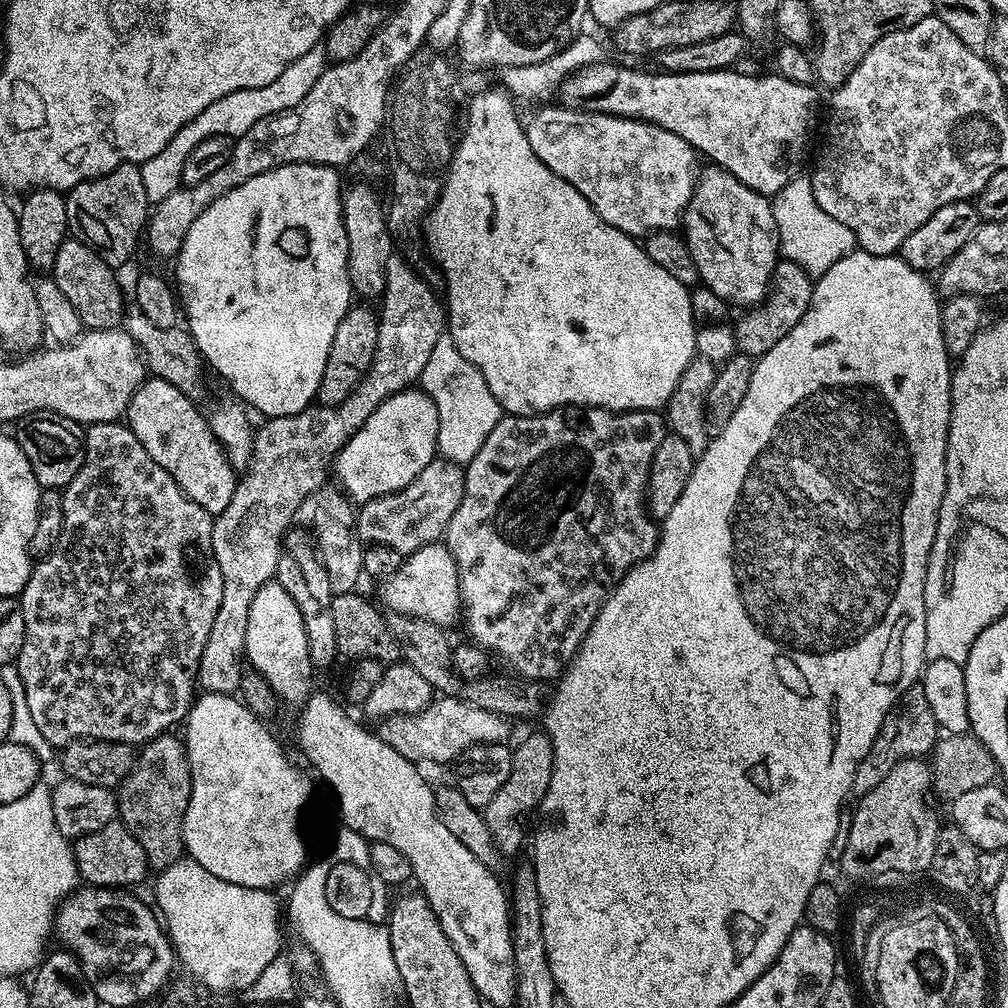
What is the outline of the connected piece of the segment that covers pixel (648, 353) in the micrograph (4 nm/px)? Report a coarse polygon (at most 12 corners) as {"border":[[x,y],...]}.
{"border":[[467,105],[426,217],[501,409],[655,412],[689,285]]}

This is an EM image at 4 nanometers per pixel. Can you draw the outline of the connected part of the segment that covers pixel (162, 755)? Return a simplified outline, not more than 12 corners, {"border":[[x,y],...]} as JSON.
{"border":[[179,735],[139,749],[118,816],[148,867],[185,855],[192,793]]}

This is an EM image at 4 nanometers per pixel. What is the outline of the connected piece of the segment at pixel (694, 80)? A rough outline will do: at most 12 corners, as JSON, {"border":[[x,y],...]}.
{"border":[[734,70],[564,80],[566,108],[662,126],[769,198],[801,175],[812,84]]}

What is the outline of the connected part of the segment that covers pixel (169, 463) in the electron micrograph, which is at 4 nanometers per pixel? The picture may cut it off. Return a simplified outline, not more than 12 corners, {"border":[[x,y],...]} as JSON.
{"border":[[145,379],[126,423],[212,517],[237,469],[178,386]]}

